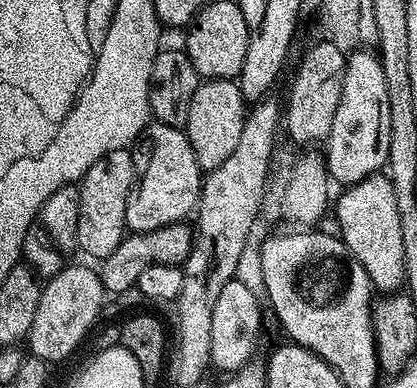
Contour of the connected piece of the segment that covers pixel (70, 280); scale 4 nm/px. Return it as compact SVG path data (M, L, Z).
M73 265L60 268L41 284L39 305L28 336L29 354L40 357L47 365L55 365L68 358L93 329L94 322L100 319L107 299L108 292L97 270Z

